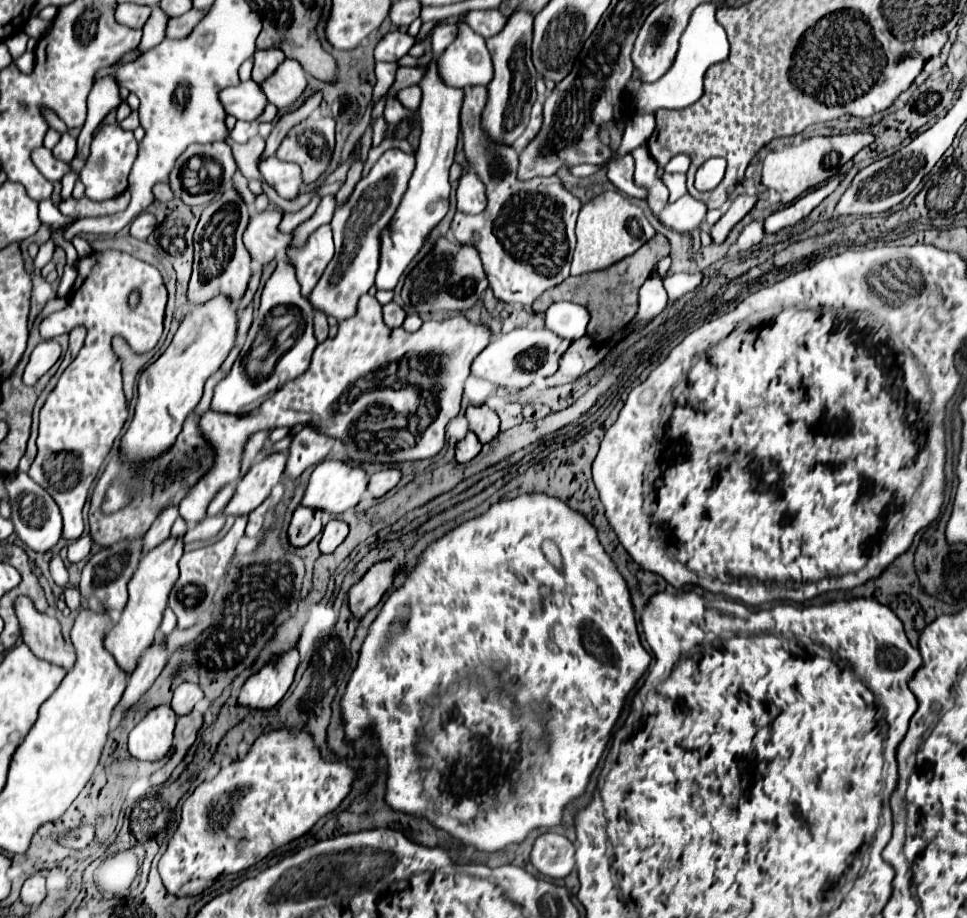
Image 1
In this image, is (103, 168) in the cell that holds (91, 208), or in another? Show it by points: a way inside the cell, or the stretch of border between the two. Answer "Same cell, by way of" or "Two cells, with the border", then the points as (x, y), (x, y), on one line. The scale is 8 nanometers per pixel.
Two cells, with the border (84, 196), (93, 201), (104, 201), (113, 199), (113, 197), (117, 197), (117, 195), (121, 195), (121, 193), (128, 190)

